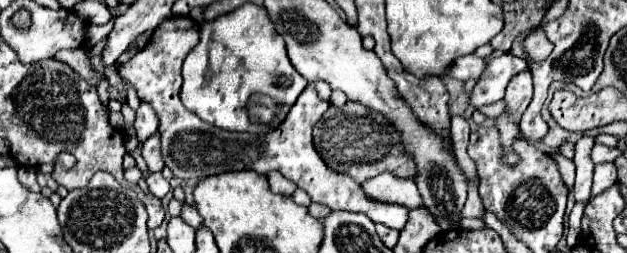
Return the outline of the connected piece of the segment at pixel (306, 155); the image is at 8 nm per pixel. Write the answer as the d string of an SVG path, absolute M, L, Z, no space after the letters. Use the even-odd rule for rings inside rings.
M170 16L152 32L148 44L132 60L128 60L126 64L118 64L120 78L136 90L136 96L142 102L148 102L154 108L160 120L158 132L162 138L162 156L166 166L172 170L176 178L202 180L214 174L234 170L254 170L258 174L278 170L298 188L306 190L312 202L324 204L332 210L362 212L374 224L384 224L394 230L402 230L406 226L410 212L406 206L372 200L370 196L366 196L366 192L358 182L354 182L346 174L328 170L328 166L324 166L322 158L316 154L312 146L312 126L320 120L330 102L322 102L318 98L312 82L306 86L296 106L292 106L286 122L266 136L226 132L188 112L180 102L180 86L182 86L180 70L184 58L198 44L198 40L200 40L198 22L194 22L190 16Z

